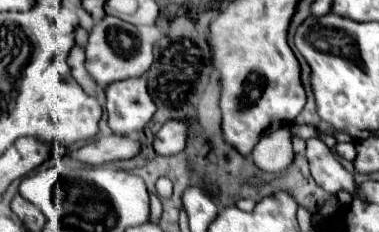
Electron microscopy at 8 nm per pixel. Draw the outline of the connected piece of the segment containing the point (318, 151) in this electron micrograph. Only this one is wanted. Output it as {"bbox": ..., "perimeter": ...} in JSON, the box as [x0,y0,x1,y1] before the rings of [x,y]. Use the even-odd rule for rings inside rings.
{"bbox":[306,139,358,195],"perimeter":[[[320,139],[306,141],[306,159],[310,163],[314,181],[330,195],[338,195],[340,191],[348,191],[350,195],[358,193],[358,183],[354,181],[352,173],[348,173],[342,163],[336,161],[336,157]]]}

